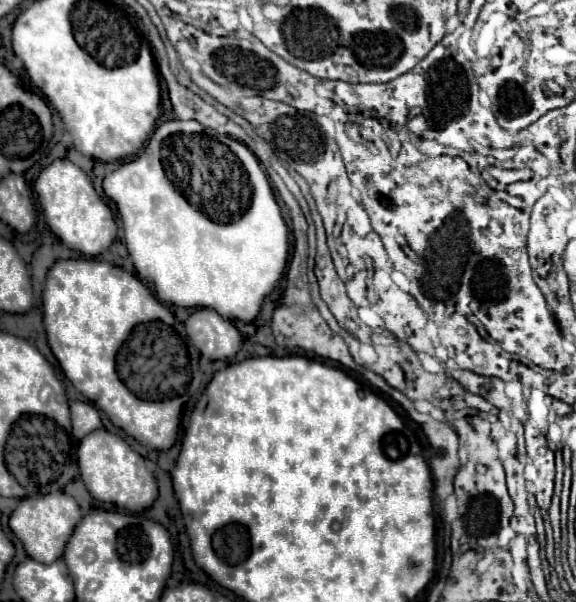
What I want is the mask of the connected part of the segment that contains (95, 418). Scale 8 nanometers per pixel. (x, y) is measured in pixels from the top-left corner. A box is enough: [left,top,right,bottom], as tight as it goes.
[70,402,102,440]

